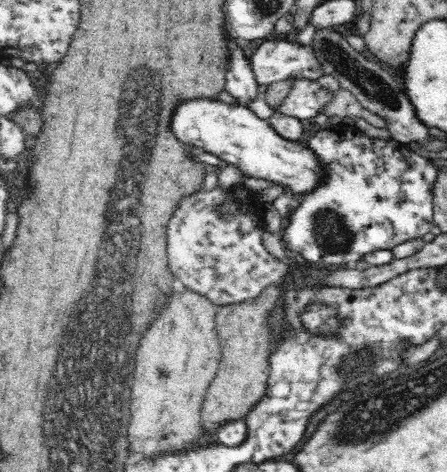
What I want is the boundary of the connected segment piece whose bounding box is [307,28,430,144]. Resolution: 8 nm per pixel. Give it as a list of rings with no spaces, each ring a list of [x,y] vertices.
[[[333,28],[316,30],[307,51],[319,62],[323,75],[335,79],[340,84],[339,88],[350,92],[356,101],[360,102],[362,108],[384,120],[384,127],[393,140],[408,144],[428,140],[430,135],[427,126],[420,122],[414,106],[404,98],[396,80],[376,62],[368,61],[354,51],[340,30],[334,31]]]

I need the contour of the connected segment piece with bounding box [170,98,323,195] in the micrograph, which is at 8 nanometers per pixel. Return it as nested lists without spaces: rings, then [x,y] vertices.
[[[186,100],[178,106],[170,131],[178,143],[202,150],[220,159],[224,166],[234,166],[242,175],[242,179],[262,178],[283,182],[299,195],[312,190],[323,173],[320,161],[314,157],[310,148],[304,148],[300,142],[284,141],[269,123],[258,118],[248,107],[230,104],[226,100]]]

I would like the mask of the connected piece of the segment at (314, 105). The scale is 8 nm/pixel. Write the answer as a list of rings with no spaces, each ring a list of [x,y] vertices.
[[[296,79],[294,87],[284,101],[282,111],[285,116],[299,119],[314,118],[320,114],[322,106],[334,98],[334,93],[328,93],[320,87],[317,81]]]

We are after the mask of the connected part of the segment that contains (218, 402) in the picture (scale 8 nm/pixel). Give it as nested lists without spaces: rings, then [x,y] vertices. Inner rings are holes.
[[[274,284],[267,286],[257,300],[230,304],[219,309],[215,327],[221,351],[217,373],[201,406],[200,423],[204,433],[216,435],[222,426],[230,422],[244,421],[248,412],[252,412],[258,406],[258,402],[266,396],[270,372],[268,358],[275,347],[277,334],[277,329],[270,332],[268,316],[279,310],[282,297],[278,285]]]

